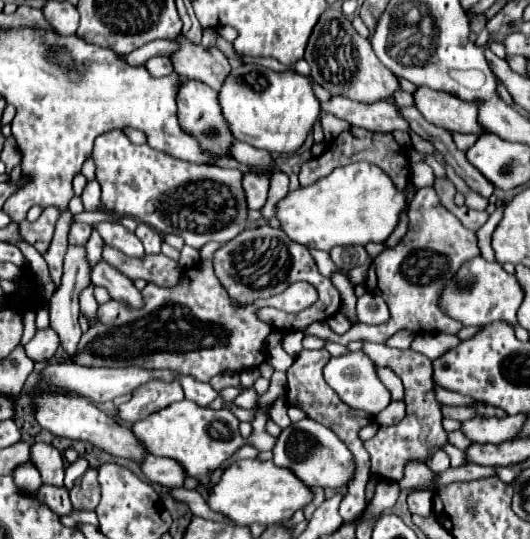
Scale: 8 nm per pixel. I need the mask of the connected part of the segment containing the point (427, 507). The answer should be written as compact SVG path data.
M413 490L407 494L407 506L411 514L419 514L419 516L431 516L431 498L433 492L429 490Z

